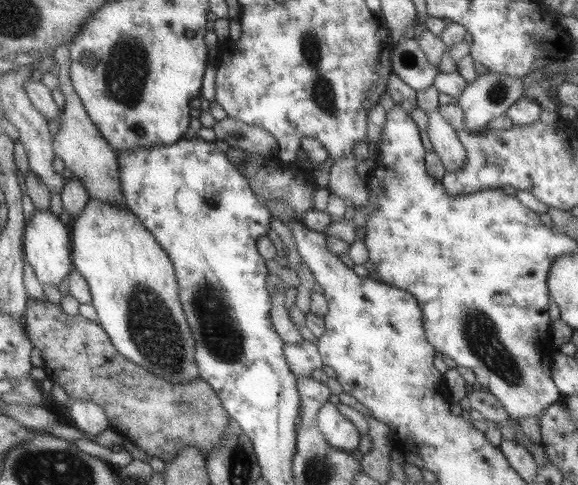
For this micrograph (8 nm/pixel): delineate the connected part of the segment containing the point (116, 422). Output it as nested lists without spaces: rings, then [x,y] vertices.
[[[29,298],[27,305],[22,316],[24,331],[32,347],[41,351],[42,368],[46,377],[51,383],[58,383],[70,401],[89,400],[103,408],[109,426],[123,439],[131,441],[143,450],[148,459],[156,457],[164,463],[171,462],[178,451],[185,447],[195,447],[200,451],[200,455],[206,458],[211,450],[218,447],[223,434],[227,431],[228,415],[215,391],[212,391],[206,381],[199,378],[183,384],[165,381],[117,353],[109,336],[97,321],[87,320],[78,313],[69,316],[61,310],[59,304],[53,304],[48,300]]]

